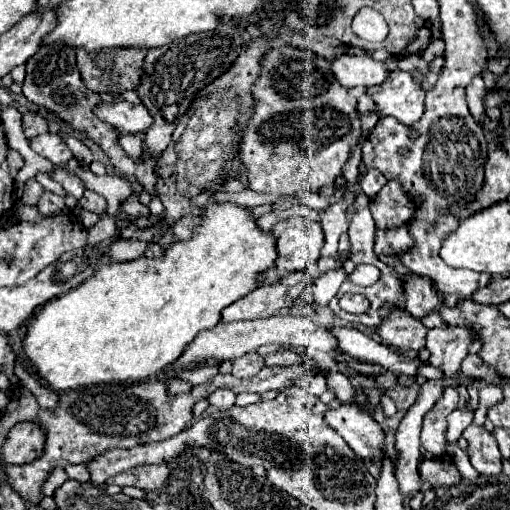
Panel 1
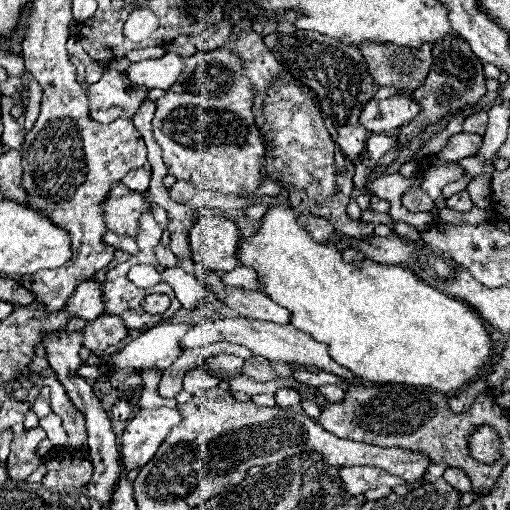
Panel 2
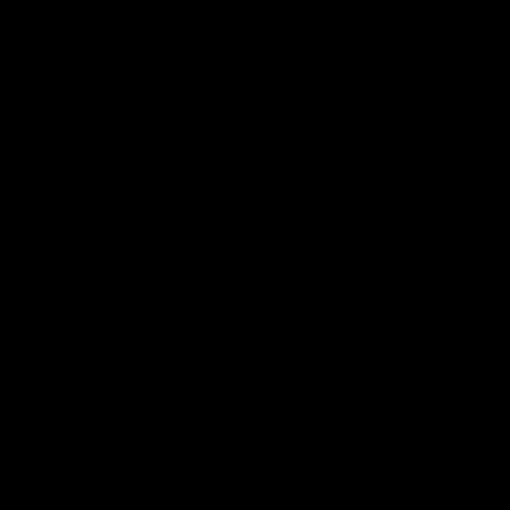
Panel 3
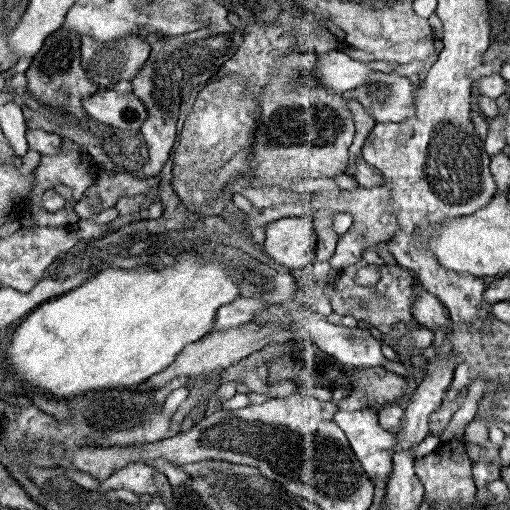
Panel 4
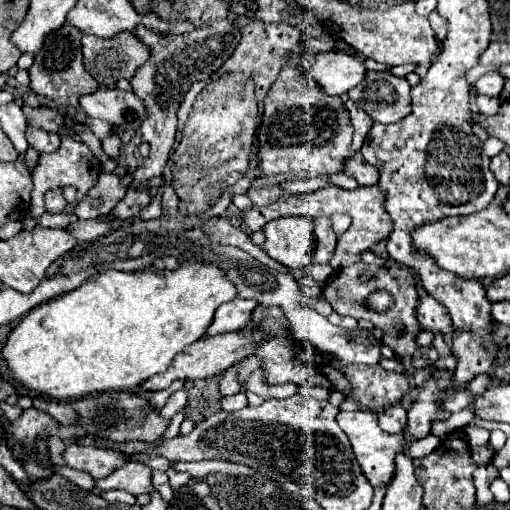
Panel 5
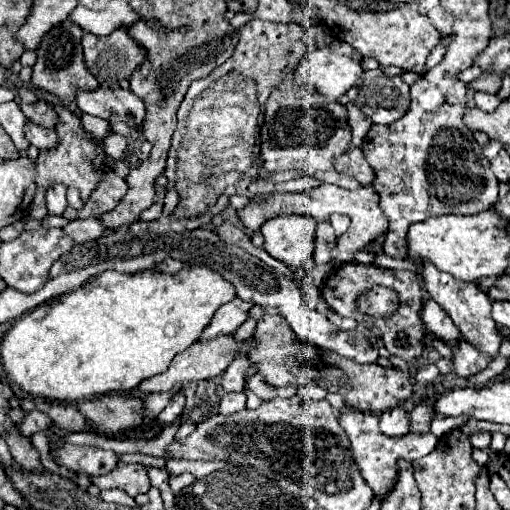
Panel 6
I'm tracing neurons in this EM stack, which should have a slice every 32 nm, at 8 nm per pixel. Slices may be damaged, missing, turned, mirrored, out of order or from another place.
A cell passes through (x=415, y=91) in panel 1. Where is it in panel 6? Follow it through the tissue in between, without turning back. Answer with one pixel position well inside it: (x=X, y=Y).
(x=382, y=98)

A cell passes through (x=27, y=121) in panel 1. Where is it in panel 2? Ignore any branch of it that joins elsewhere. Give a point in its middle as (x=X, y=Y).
(x=476, y=124)

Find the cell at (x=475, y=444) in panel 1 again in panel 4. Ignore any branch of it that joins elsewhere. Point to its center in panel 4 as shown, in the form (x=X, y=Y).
(x=486, y=471)

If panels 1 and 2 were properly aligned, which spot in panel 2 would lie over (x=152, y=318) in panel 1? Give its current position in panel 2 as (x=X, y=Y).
(x=357, y=318)

